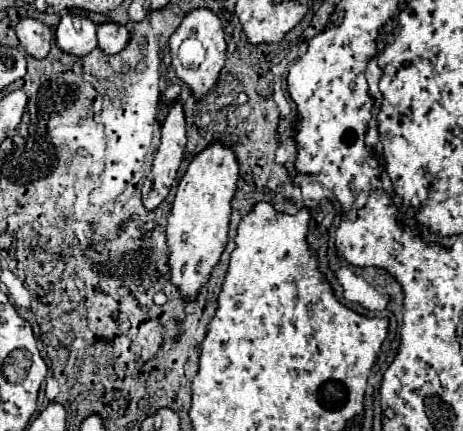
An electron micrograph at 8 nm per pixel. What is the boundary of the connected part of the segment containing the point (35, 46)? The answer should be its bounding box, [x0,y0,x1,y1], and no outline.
[17,18,51,58]

